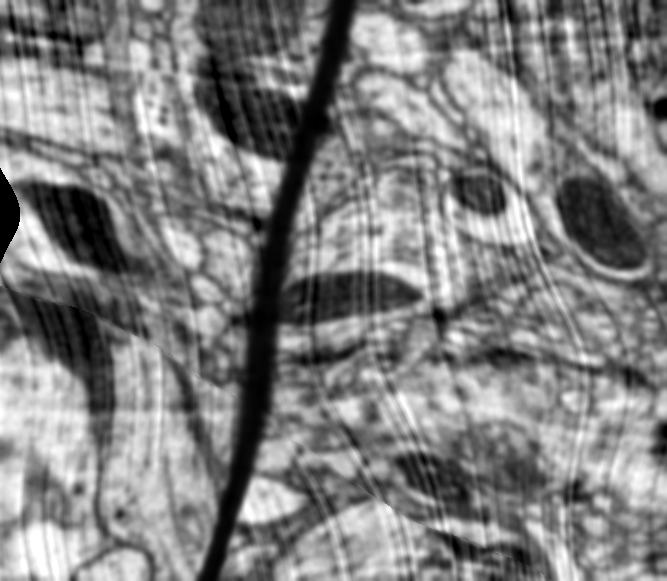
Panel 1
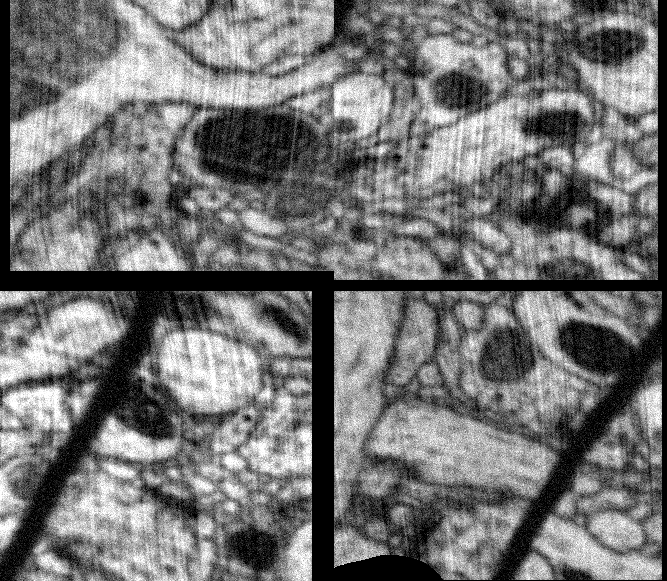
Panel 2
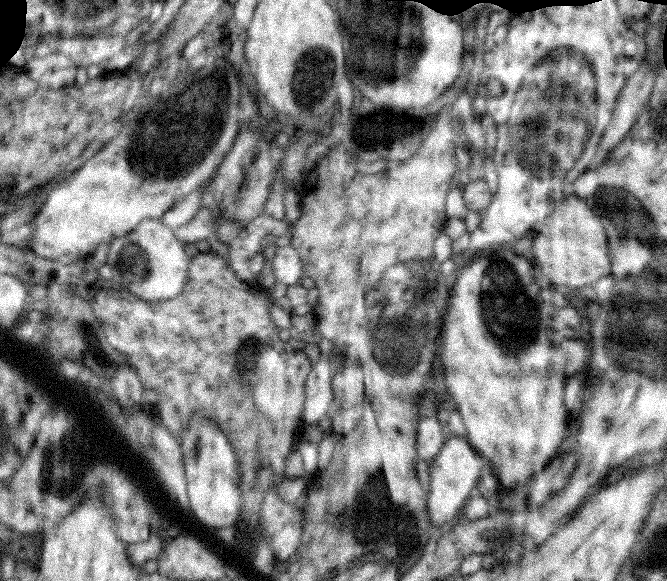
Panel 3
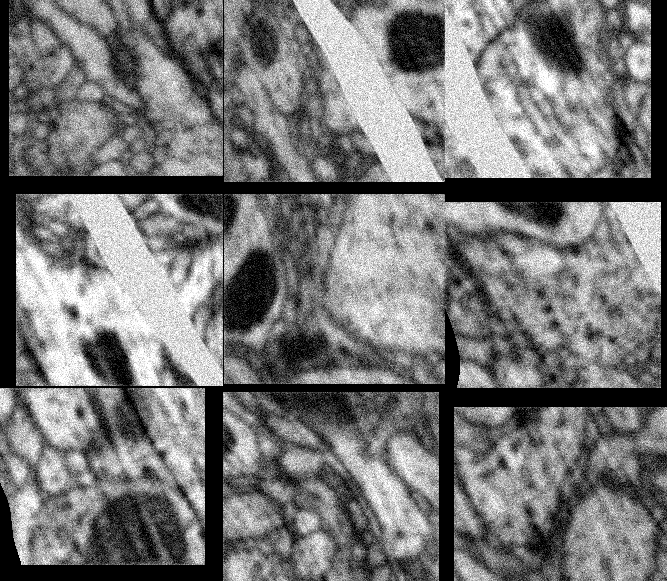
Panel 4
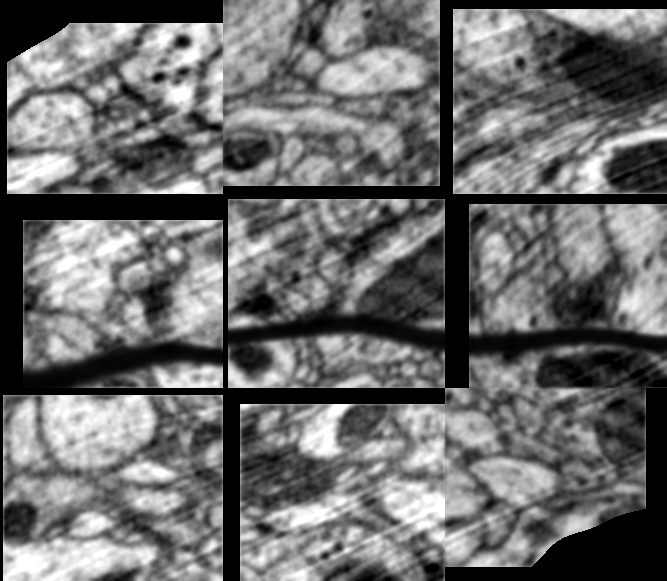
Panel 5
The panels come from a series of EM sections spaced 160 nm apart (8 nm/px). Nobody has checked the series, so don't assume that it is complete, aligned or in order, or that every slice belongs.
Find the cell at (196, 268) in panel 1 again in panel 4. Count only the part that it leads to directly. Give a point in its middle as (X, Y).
(91, 332)

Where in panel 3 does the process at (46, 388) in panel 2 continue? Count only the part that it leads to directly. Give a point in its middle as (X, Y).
(458, 470)

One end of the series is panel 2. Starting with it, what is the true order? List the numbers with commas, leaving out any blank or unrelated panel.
2, 3, 1, 5, 4

